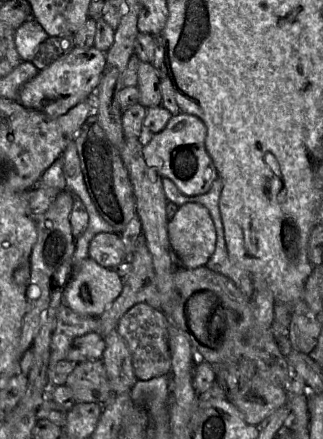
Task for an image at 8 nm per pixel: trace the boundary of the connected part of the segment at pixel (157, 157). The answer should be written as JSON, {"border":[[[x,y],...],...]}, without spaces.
{"border":[[[185,112],[172,116],[166,127],[157,134],[148,135],[143,146],[145,163],[162,178],[170,179],[187,196],[207,193],[218,178],[217,169],[207,152],[207,128],[196,115]]]}

